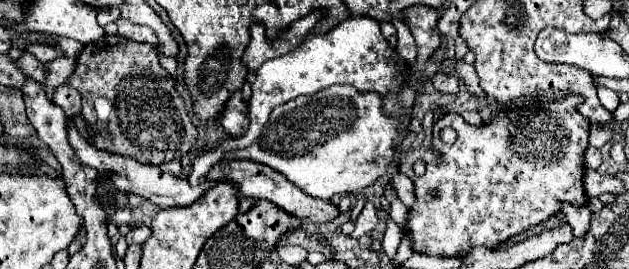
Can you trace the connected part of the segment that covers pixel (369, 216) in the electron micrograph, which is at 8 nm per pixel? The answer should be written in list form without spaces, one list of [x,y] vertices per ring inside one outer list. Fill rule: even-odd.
[[[365,203],[361,215],[357,217],[357,223],[355,223],[355,229],[353,229],[351,237],[353,237],[353,239],[359,239],[361,235],[369,233],[375,225],[377,225],[377,211],[375,211],[375,205],[373,205],[373,203]]]

